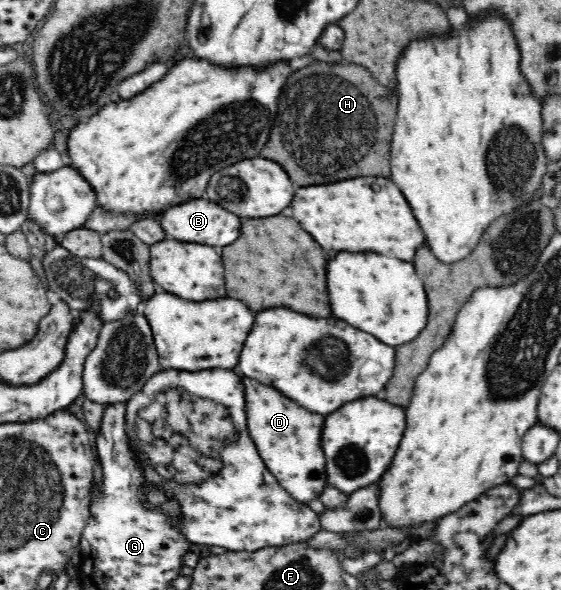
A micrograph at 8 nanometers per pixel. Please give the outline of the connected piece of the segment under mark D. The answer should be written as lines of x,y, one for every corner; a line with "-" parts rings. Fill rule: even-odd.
243,377
241,383
245,387
247,427
266,468
293,500
309,505
309,501
319,498
329,486
324,466
325,454
319,443
323,417
299,407
295,401
283,397
277,389
261,385
253,379

